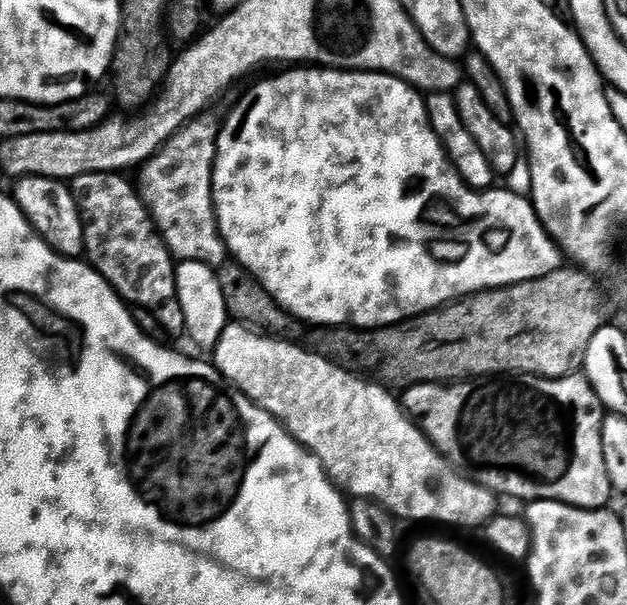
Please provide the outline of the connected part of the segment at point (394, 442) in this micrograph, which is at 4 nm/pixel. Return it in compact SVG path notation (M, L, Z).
M227 324L224 332L220 336L217 346L213 347L212 357L213 365L217 366L218 371L222 373L227 380L231 382L237 390L244 392L248 400L252 400L260 408L264 408L271 414L277 422L286 427L286 431L302 445L305 450L315 454L320 460L320 464L326 470L326 475L339 490L354 498L369 498L371 502L381 502L395 519L411 518L414 522L443 522L446 526L478 526L485 527L491 518L495 517L499 509L499 499L488 488L476 484L472 479L467 478L461 470L454 469L450 461L427 440L425 434L415 426L411 418L406 415L402 409L399 399L391 391L378 383L359 378L356 374L349 374L344 368L337 366L335 362L329 362L327 358L321 358L313 350L302 344L295 344L289 340L283 340L273 336L267 336L245 324Z

